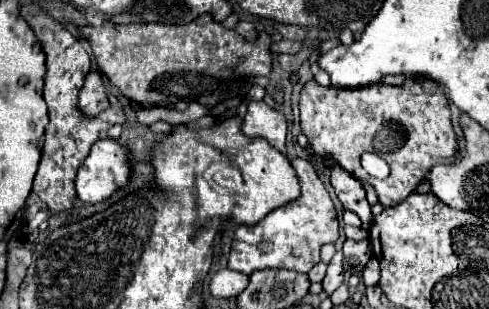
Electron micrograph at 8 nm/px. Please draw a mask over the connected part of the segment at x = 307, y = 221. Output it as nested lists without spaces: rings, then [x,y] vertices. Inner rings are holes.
[[[295,157],[291,165],[299,177],[301,197],[289,201],[287,205],[271,211],[257,225],[243,225],[237,229],[231,245],[231,261],[229,267],[251,275],[259,269],[293,269],[297,273],[309,273],[309,269],[319,263],[319,249],[325,243],[335,243],[339,237],[339,221],[335,205],[317,177],[313,165],[307,159]]]

